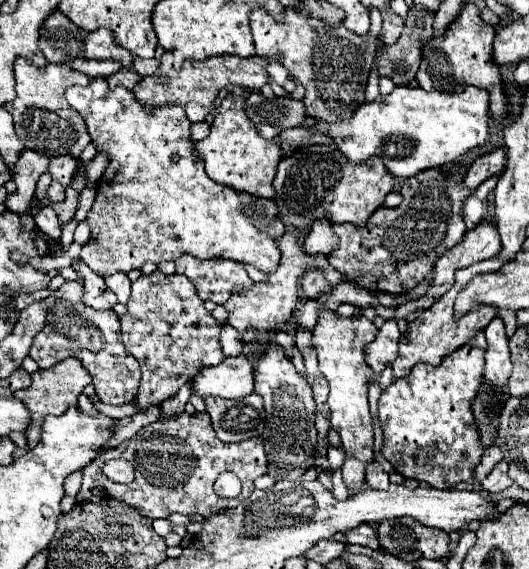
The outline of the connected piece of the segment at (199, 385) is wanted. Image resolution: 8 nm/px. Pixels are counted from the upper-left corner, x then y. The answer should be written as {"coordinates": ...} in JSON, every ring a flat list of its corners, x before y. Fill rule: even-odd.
{"coordinates":[[244,356,224,358,218,366,204,366,192,380,192,390,200,398,244,398,252,394,254,370]]}

